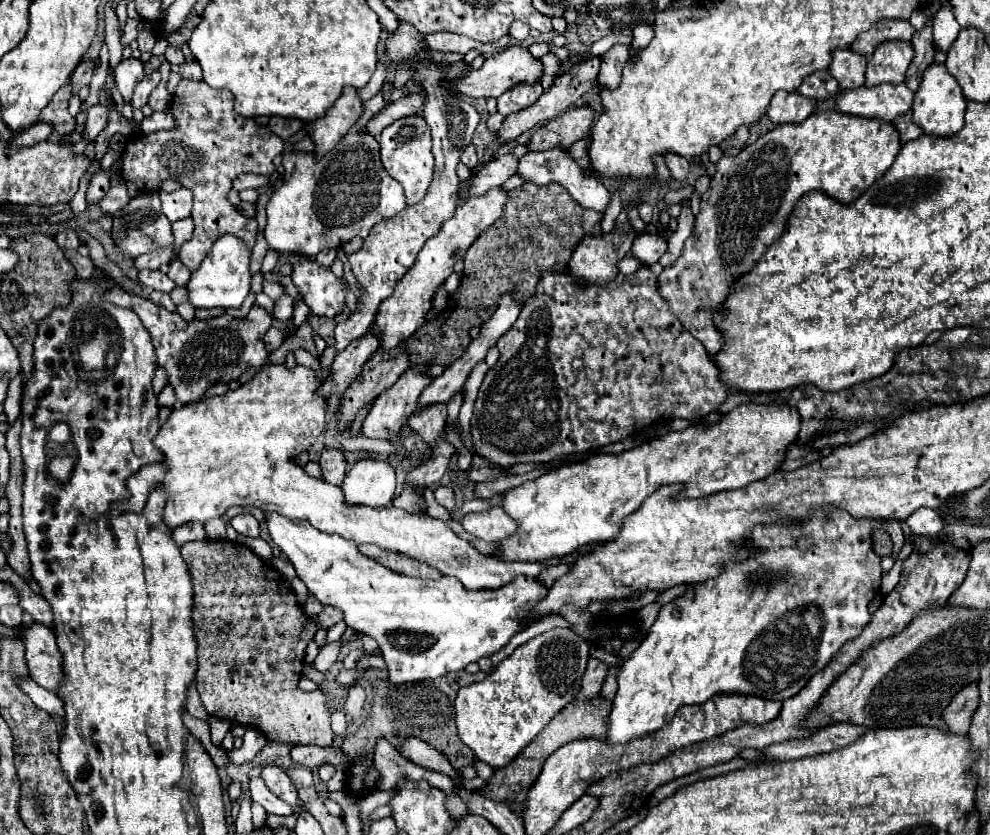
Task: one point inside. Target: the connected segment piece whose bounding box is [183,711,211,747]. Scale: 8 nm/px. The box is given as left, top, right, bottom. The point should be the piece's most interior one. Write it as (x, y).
(197, 727)

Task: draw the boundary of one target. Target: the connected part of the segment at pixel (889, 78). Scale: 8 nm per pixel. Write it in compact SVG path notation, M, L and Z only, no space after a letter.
M885 41L875 49L867 63L867 81L865 85L881 83L903 83L905 71L911 63L913 49L903 41Z

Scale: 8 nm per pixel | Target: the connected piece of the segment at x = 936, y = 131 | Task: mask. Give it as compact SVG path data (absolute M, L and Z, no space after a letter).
M933 63L925 73L919 91L915 93L913 101L913 123L923 129L923 133L933 135L933 137L953 137L955 133L961 131L965 123L965 97L961 93L959 83L955 81L953 75L947 73L945 65Z

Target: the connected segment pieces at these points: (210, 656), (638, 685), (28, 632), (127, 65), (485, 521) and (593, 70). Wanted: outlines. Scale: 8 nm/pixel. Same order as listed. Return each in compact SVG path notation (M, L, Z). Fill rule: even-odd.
M203 539L185 543L181 555L189 567L195 591L197 689L207 713L217 719L255 727L271 741L331 745L333 733L329 725L331 715L325 709L327 697L323 693L305 693L297 683L305 665L305 649L313 641L315 631L343 621L341 611L337 607L323 607L317 623L309 621L295 594L289 591L289 581L245 545L225 539ZM225 577L243 577L243 581L251 581L253 589L261 591L237 593L231 585L223 585Z
M815 511L811 515L811 519L803 525L803 527L755 527L753 529L753 541L767 541L765 549L759 551L757 555L745 559L743 563L727 563L727 569L715 577L715 579L707 579L703 583L691 585L687 589L685 595L677 597L674 601L667 603L661 607L657 621L653 623L653 627L649 629L647 637L641 641L641 645L633 651L633 655L629 657L629 661L625 661L621 673L617 675L617 695L613 699L613 707L611 713L607 717L607 743L615 745L615 743L629 743L633 739L651 735L659 729L663 729L665 725L669 725L675 717L675 711L681 705L699 705L705 703L709 699L713 699L715 695L753 695L753 697L761 697L761 699L771 699L771 701L781 701L781 699L789 699L795 697L811 679L811 675L823 671L823 667L827 667L827 663L831 663L831 659L837 655L839 647L843 647L843 643L859 637L859 631L863 631L863 627L867 627L867 623L871 621L869 615L869 603L875 597L875 589L879 591L881 587L881 557L873 553L871 549L871 531L873 529L885 529L883 521L873 521L873 519L855 519L845 511L831 511L831 517L823 517L819 511Z
M33 623L29 629L23 629L25 635L25 657L27 657L27 665L29 665L29 673L31 679L45 687L47 691L59 691L59 679L63 679L63 655L59 655L59 647L57 647L57 639L55 633L41 623Z
M131 57L131 59L123 59L123 61L119 63L119 67L115 67L113 75L115 75L115 83L117 83L117 87L119 87L119 91L121 91L123 99L125 99L122 114L124 114L127 119L132 120L133 111L130 100L135 85L145 77L145 73L143 73L143 63L141 63L139 59L133 59L133 57Z
M491 507L489 511L479 513L465 513L461 525L467 533L483 541L497 541L517 531L517 523L505 515L501 507Z
M595 57L595 59L589 59L589 61L585 61L585 63L577 65L577 67L573 67L569 73L557 77L555 83L553 83L553 87L551 87L547 93L543 93L543 95L537 99L537 103L533 103L531 107L521 109L519 113L511 113L511 115L505 117L501 129L497 131L499 141L501 141L501 143L515 141L515 139L521 137L525 131L535 129L535 127L541 127L545 121L551 121L551 119L555 119L557 115L565 113L569 107L573 107L573 103L593 87L595 77L597 77L597 73L599 73L599 65L601 65L601 57Z

